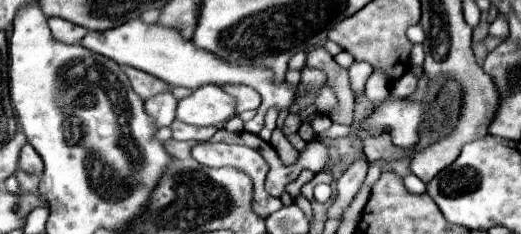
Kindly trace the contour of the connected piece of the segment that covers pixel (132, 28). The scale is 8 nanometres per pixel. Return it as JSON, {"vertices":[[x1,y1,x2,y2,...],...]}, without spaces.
{"vertices":[[140,18,128,20,126,24,106,30,106,32,88,32,82,42,84,48,90,48,92,52,98,52,110,60,116,60,118,64,128,64,132,68,144,70,160,80,164,80,170,86,184,86,184,88,200,88,204,84,246,84,254,90,260,92,262,103,257,109,256,116,249,123,244,123,244,131,259,134,264,126,266,112,270,108,276,108,278,112,290,112,292,106,296,104,300,92,296,84,276,82,274,72,266,66,242,66,242,64,232,64,214,52,202,50,194,46,192,40,182,38,182,34,176,28,162,26,162,24,146,24]]}

